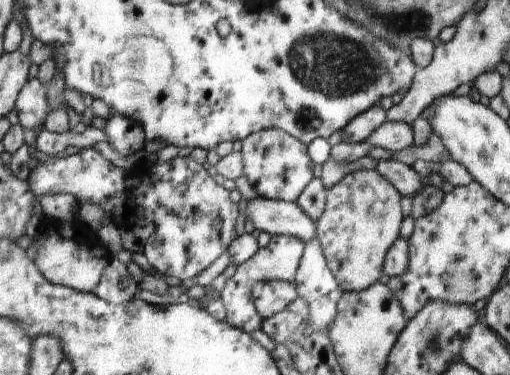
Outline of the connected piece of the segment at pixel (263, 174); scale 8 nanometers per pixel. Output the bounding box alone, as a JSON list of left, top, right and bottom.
[242,128,314,202]

